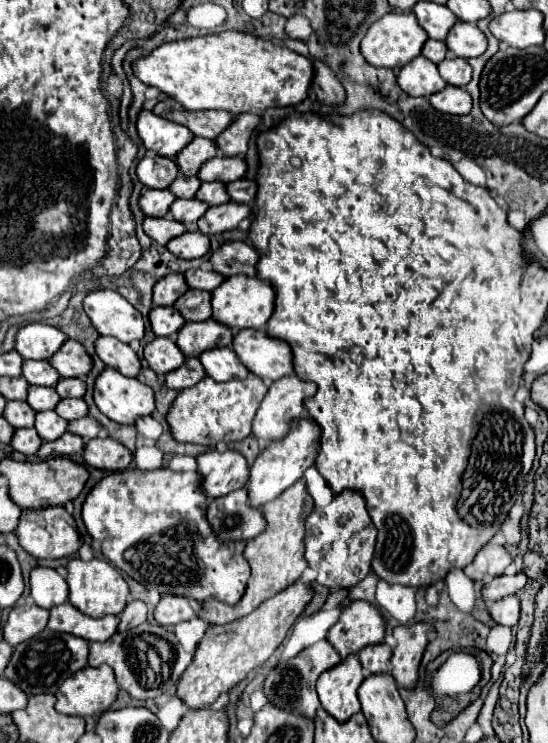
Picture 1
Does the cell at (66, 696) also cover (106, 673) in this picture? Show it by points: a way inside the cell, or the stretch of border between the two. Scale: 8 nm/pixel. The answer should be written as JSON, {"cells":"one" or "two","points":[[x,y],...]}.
{"cells":"one","points":[[74,696]]}

